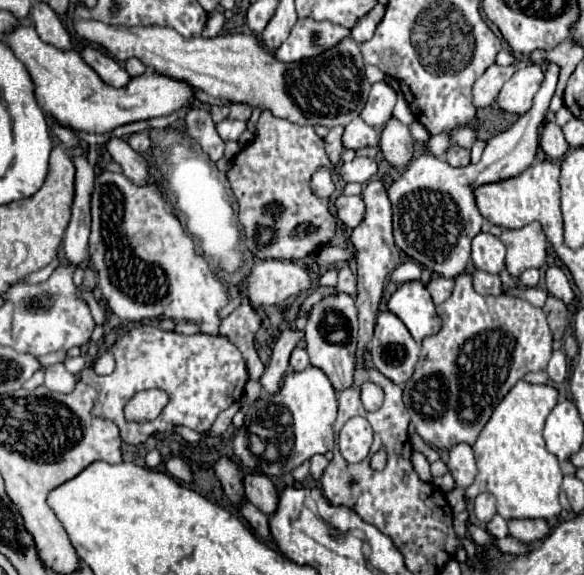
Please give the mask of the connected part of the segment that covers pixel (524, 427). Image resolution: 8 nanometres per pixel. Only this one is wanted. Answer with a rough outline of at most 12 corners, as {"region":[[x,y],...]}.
{"region":[[519,379],[477,437],[467,499],[503,519],[561,513],[545,449],[553,385]]}

